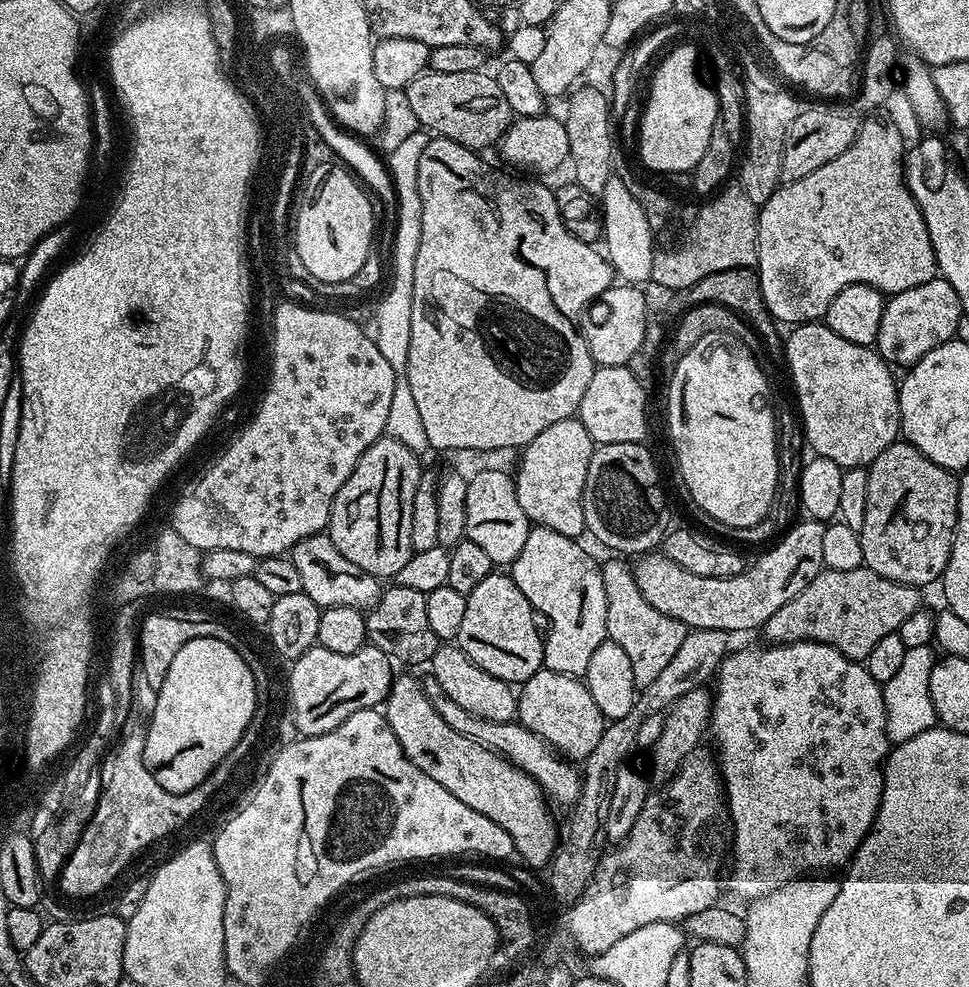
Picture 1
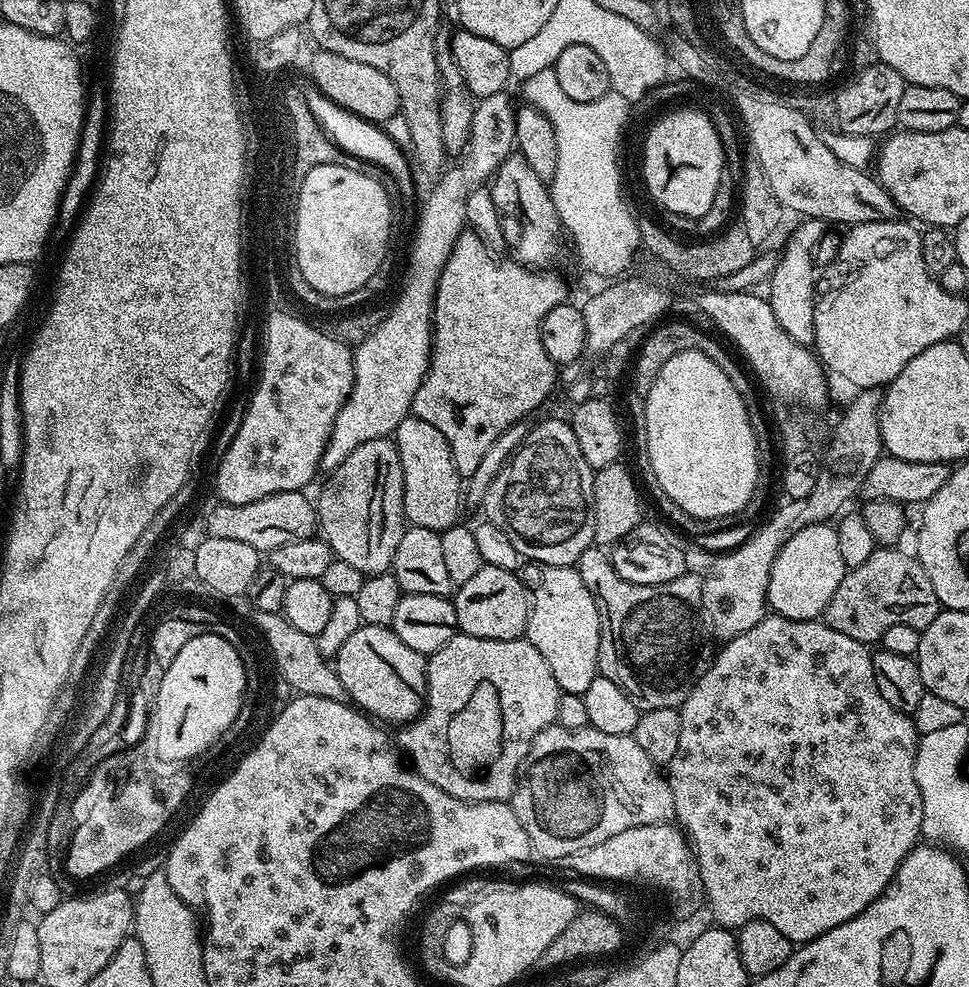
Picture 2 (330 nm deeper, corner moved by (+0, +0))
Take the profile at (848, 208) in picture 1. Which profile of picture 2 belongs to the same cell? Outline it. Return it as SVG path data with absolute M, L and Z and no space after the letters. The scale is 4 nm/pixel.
M801 219L801 224L792 232L792 237L784 246L784 253L779 253L776 268L766 284L766 299L774 310L774 318L794 342L805 346L816 343L814 334L814 306L816 305L817 273L812 273L812 251L820 240L821 221L815 219Z

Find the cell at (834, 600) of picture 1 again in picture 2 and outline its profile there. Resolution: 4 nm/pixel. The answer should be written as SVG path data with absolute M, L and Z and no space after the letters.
M877 546L874 554L862 562L862 566L849 568L844 573L838 590L834 590L834 598L824 607L823 621L829 624L838 634L846 634L858 642L869 646L875 645L890 630L890 626L914 626L923 630L934 622L934 618L942 611L938 594L934 594L934 586L930 586L930 578L926 578L926 570L922 570L915 555L899 552L896 546Z

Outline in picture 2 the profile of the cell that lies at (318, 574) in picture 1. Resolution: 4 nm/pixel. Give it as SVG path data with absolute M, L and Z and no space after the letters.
M303 491L283 492L282 494L270 494L266 498L258 498L258 502L246 502L245 504L217 503L213 512L208 514L207 535L218 538L231 538L233 542L246 542L254 546L261 554L273 552L278 546L286 546L286 542L302 542L313 539L318 532L316 518L316 506L311 499L304 497Z

